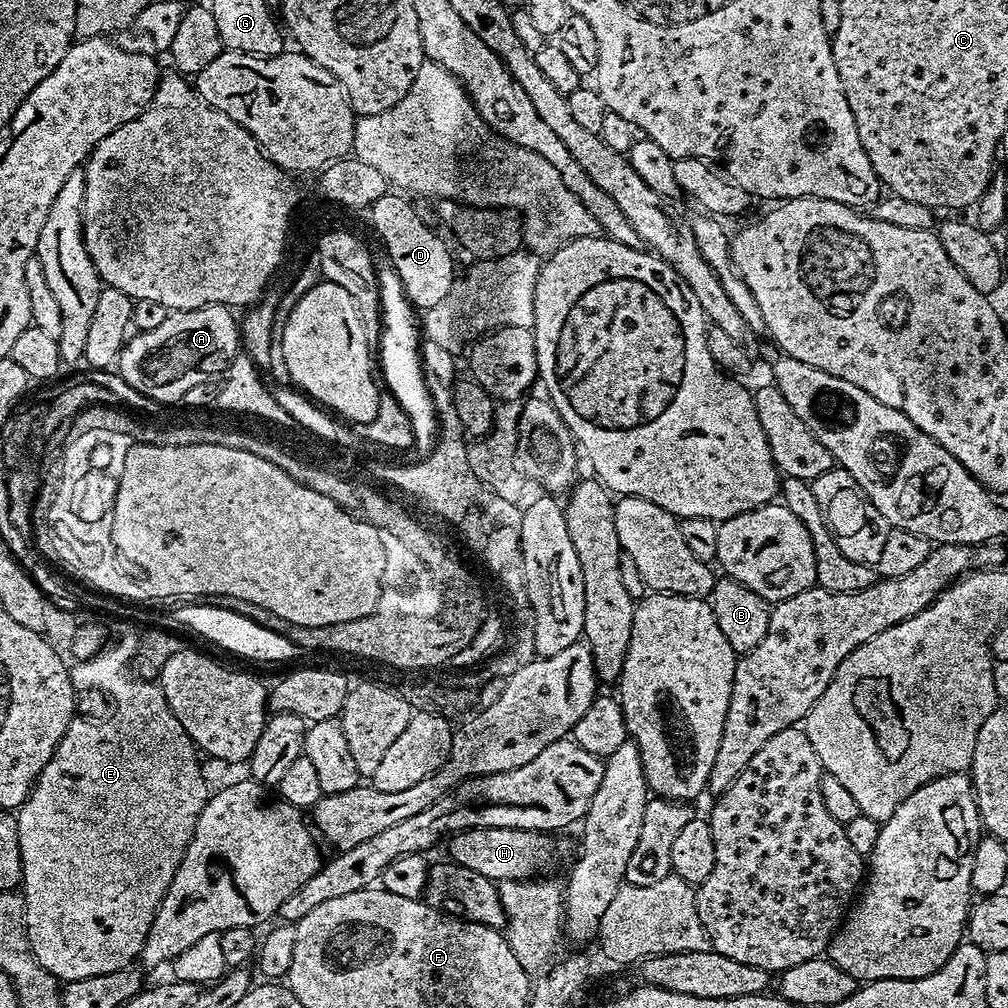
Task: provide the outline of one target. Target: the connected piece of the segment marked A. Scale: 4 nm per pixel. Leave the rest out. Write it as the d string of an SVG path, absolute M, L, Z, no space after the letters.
M223 304L169 311L162 326L136 332L125 340L118 357L121 378L134 391L152 400L179 401L186 393L189 385L187 376L191 372L198 371L204 364L208 371L205 373L219 373L238 355L242 341L237 317L232 317L232 312L231 307Z

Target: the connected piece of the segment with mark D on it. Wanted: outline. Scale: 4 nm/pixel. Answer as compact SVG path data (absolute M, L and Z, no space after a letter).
M385 194L383 196L379 196L379 198L375 202L373 202L372 205L370 205L370 213L372 212L372 228L374 231L377 232L378 235L380 235L380 240L382 243L384 243L385 250L388 251L388 254L386 254L387 259L390 261L393 270L397 272L398 278L401 279L402 286L405 290L405 298L409 301L411 305L415 306L417 309L427 310L434 307L436 304L442 303L442 301L444 301L447 296L453 295L454 284L452 288L452 252L450 249L448 249L447 242L444 241L443 238L440 237L439 234L436 233L435 230L432 229L431 226L428 225L427 222L424 221L418 213L416 213L415 206L412 205L410 201L403 200L403 198L408 199L400 194Z

